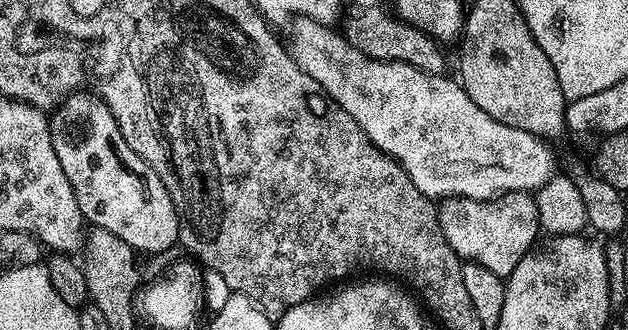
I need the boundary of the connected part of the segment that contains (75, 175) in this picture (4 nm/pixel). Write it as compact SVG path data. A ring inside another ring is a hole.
M91 91L72 93L71 96L63 98L58 108L50 114L49 120L53 151L57 151L61 171L65 171L73 187L73 195L84 218L94 228L103 228L123 239L136 254L154 255L172 248L181 229L181 222L177 219L177 211L173 207L173 199L169 199L169 191L165 191L165 183L161 183L153 167L143 160L140 153L133 151L129 143L125 143L117 121L113 119L106 103Z

